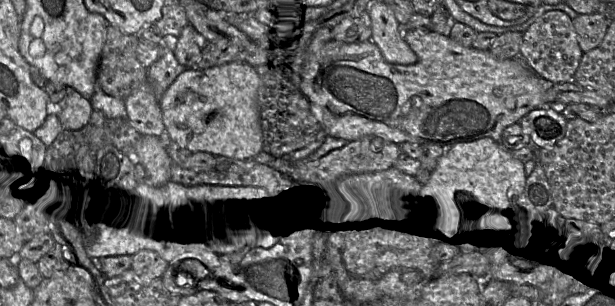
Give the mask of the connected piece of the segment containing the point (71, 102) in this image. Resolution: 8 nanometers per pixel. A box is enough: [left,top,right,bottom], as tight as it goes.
[48,88,93,131]

